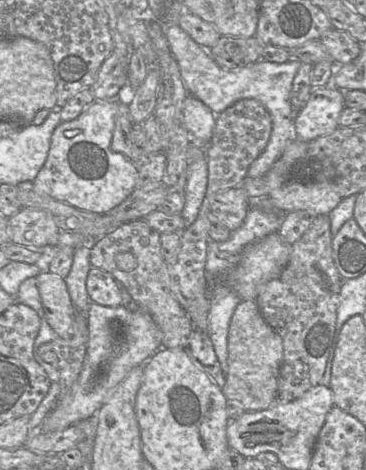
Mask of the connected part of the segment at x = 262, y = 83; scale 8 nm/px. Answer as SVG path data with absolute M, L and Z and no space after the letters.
M166 24L164 34L169 43L189 95L205 103L215 115L232 106L241 99L255 99L267 109L272 120L272 129L268 143L263 152L251 163L247 176L263 176L280 156L285 146L296 138L294 117L290 93L293 79L301 61L290 58L285 63L269 62L263 59L236 69L224 69L219 66L209 51L197 44L178 24Z

